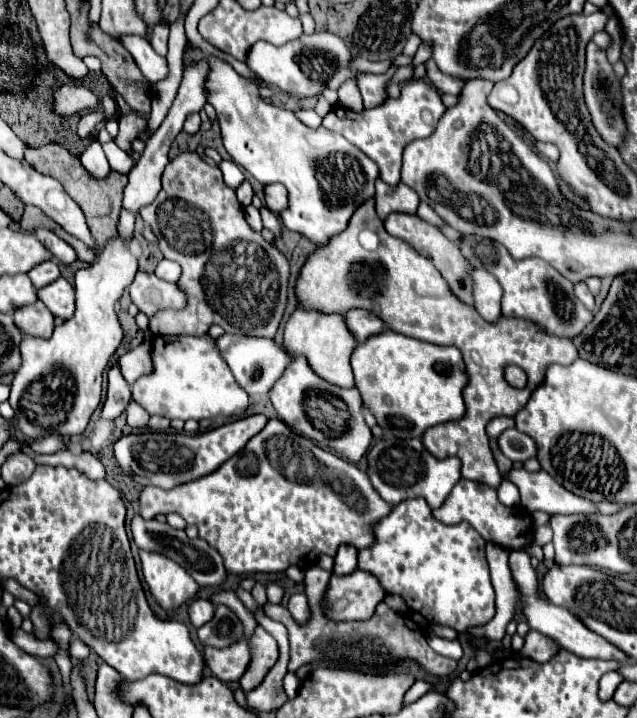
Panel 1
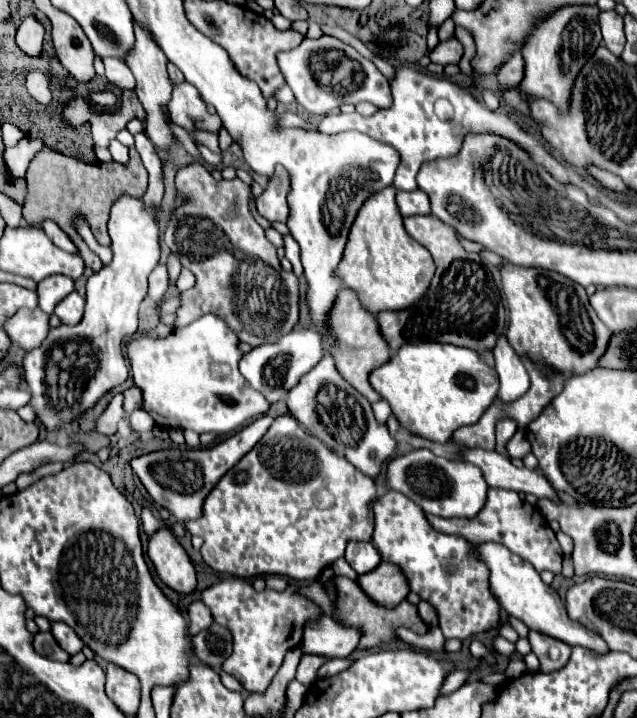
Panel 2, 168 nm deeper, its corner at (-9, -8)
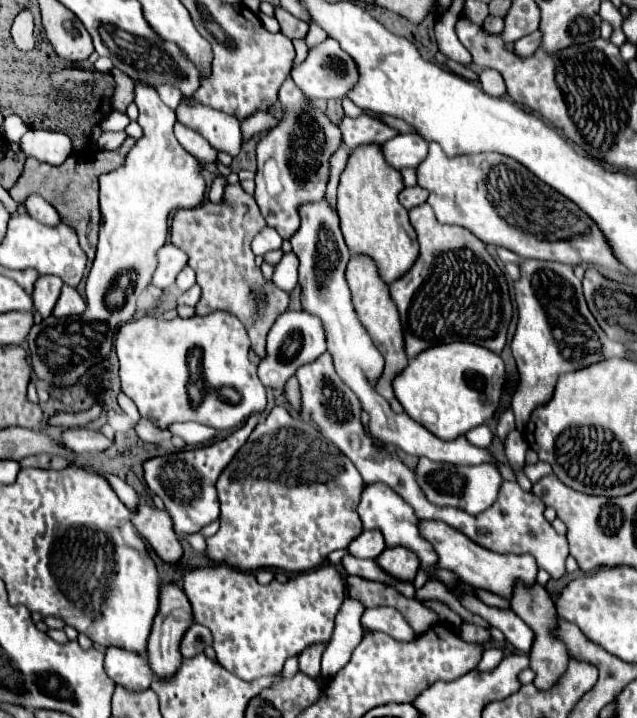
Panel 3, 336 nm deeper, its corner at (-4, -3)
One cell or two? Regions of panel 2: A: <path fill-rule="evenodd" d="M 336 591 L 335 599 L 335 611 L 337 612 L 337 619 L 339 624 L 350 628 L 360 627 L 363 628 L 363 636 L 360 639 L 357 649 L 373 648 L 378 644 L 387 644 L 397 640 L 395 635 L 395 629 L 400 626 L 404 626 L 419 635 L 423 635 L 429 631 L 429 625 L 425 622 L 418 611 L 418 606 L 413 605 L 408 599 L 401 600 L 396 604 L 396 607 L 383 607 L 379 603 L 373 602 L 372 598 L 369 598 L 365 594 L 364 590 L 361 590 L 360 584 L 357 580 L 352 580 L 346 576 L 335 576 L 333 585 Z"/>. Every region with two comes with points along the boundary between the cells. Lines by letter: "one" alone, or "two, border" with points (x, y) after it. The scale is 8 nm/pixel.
A: one

